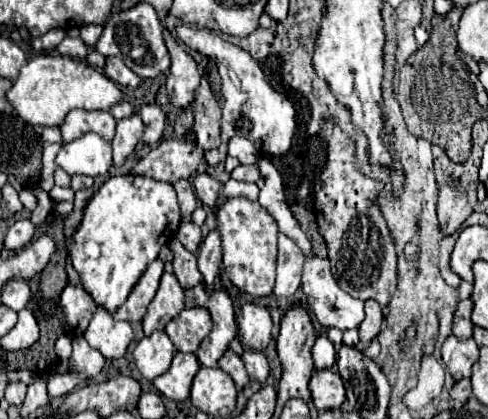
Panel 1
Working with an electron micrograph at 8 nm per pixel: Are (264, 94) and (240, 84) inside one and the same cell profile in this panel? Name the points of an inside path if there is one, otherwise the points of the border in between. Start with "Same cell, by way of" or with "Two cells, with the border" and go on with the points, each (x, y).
Same cell, by way of (253, 86)

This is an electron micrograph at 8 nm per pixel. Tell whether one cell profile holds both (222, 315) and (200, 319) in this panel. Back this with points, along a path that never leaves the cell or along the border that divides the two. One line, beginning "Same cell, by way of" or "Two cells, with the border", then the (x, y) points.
Two cells, with the border (186, 306), (188, 308), (207, 308), (212, 317), (213, 328), (209, 335), (207, 335), (207, 338), (203, 339), (196, 353)

